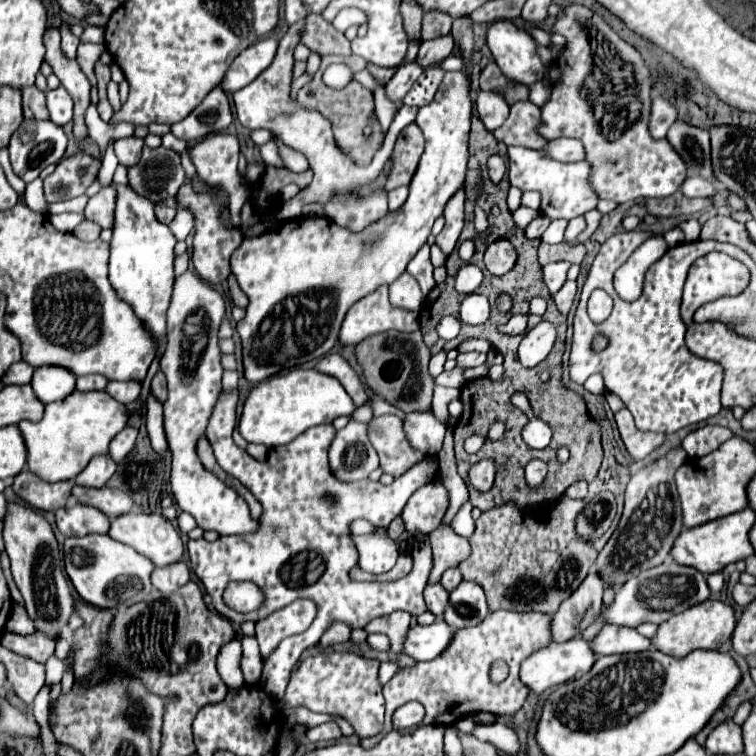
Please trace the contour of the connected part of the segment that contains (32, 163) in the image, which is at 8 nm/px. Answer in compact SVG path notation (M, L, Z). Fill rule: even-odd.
M24 119L10 139L10 163L14 173L24 181L34 181L44 167L58 163L66 151L68 137L52 121Z

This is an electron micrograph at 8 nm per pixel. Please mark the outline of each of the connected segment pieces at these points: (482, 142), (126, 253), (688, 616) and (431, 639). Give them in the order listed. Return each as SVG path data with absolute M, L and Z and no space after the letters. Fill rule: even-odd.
M474 113L472 131L470 131L470 161L464 183L466 197L476 197L476 175L486 173L486 159L492 153L506 153L506 145L496 141L494 135L484 127L480 117Z
M110 185L118 193L110 239L110 281L118 297L130 303L146 327L152 329L158 339L158 355L162 355L166 347L166 309L170 305L174 283L172 263L176 237L168 225L158 223L150 199L142 199L130 185Z
M708 599L704 603L698 603L696 607L690 607L678 615L670 617L668 621L664 621L658 627L658 633L652 637L652 645L672 657L682 657L694 649L718 649L724 641L728 641L732 637L734 627L736 627L734 609L718 599Z
M436 619L432 625L410 627L402 643L402 653L414 661L428 661L438 657L450 643L454 629L450 629L442 619Z

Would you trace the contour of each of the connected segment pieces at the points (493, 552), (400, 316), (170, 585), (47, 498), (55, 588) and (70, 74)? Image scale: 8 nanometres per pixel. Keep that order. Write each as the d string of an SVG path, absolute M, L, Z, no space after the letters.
M560 497L554 503L538 505L526 511L518 511L514 503L506 503L502 507L484 511L476 519L476 531L470 537L472 555L460 563L464 581L474 581L484 589L490 611L498 611L498 609L542 611L552 615L554 611L558 611L560 603L580 587L580 583L586 579L588 569L592 567L598 555L596 549L588 541L582 541L574 531L574 519L582 511L582 507L584 501Z
M380 287L350 307L340 331L342 345L358 345L382 331L418 331L418 313L392 307L388 287Z
M184 561L168 565L168 567L154 569L154 573L152 573L154 589L162 591L164 595L168 595L170 591L178 591L178 587L188 583L188 579L190 579L190 569Z
M24 469L20 475L14 477L14 491L24 501L28 501L32 507L40 511L56 511L58 507L64 507L74 483L72 481L58 481L48 483L38 479L32 471Z
M8 503L2 537L6 553L12 561L12 577L24 597L28 615L34 619L38 631L44 631L46 635L56 639L56 635L66 627L68 617L74 613L74 599L64 577L62 553L58 549L58 541L50 523L38 511L26 505Z
M54 27L46 29L44 35L44 45L46 45L46 61L54 69L54 75L60 79L60 83L66 87L70 97L74 99L74 127L72 133L76 137L76 143L82 145L84 139L88 137L88 129L84 123L86 109L90 105L90 83L82 69L78 67L76 61L68 61L62 51L60 51L60 31Z

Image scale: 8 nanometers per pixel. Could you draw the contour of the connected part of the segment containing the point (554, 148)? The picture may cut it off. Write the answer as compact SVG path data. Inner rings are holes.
M554 139L548 141L546 147L542 149L550 159L558 159L562 163L572 163L572 161L582 161L584 159L584 147L576 139Z

